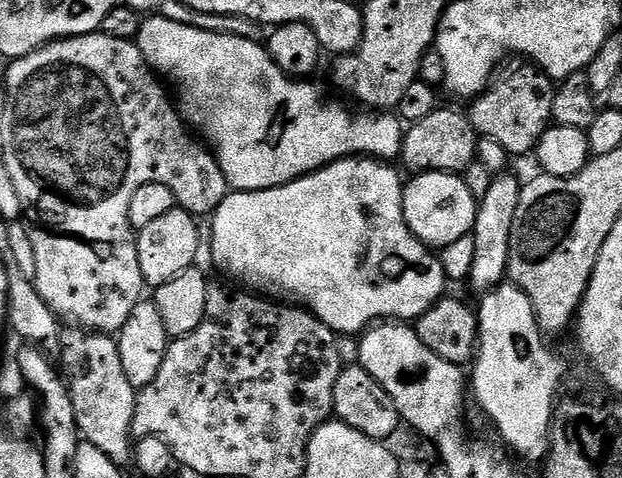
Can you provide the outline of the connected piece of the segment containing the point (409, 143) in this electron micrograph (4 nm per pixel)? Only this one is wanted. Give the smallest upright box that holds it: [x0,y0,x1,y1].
[399,107,478,173]

